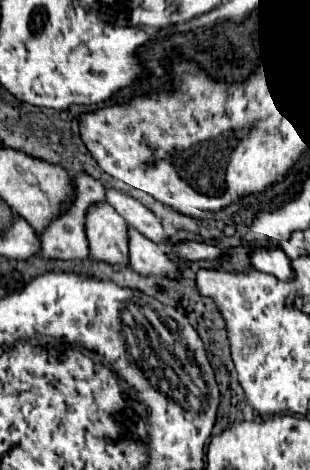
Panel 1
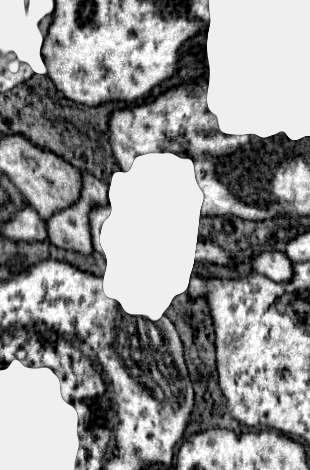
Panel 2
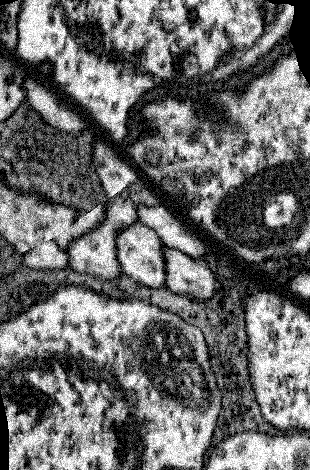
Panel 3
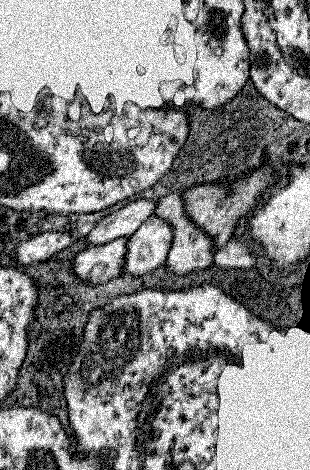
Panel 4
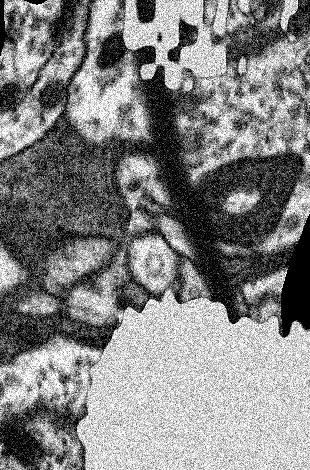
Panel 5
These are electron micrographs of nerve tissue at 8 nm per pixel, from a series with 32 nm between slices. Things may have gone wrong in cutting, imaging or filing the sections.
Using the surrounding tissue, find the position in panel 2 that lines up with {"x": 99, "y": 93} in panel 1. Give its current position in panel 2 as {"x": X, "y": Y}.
{"x": 141, "y": 90}

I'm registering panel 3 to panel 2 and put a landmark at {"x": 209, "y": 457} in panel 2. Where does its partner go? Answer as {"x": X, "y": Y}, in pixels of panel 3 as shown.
{"x": 239, "y": 465}

